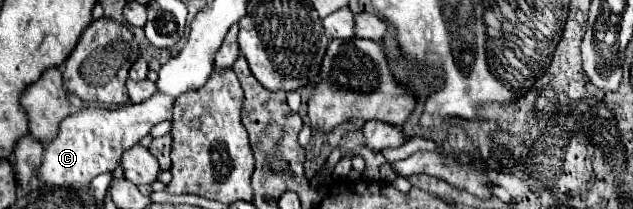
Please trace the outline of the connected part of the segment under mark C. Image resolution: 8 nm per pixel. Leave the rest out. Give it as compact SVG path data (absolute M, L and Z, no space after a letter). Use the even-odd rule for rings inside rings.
M152 95L140 105L122 105L118 109L104 107L84 107L78 113L68 115L52 139L44 147L44 159L38 169L38 179L50 187L70 187L70 179L78 179L80 185L90 183L100 173L114 173L118 167L118 157L124 149L134 147L142 137L150 135L150 129L170 119L174 101L170 97Z

